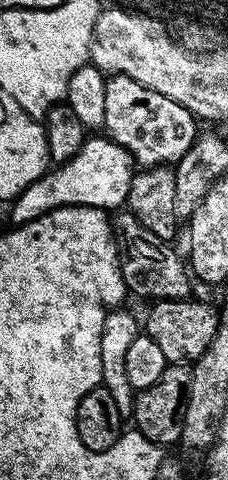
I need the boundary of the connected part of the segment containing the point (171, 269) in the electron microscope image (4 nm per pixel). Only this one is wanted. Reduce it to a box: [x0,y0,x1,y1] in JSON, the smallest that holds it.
[113,210,193,302]

